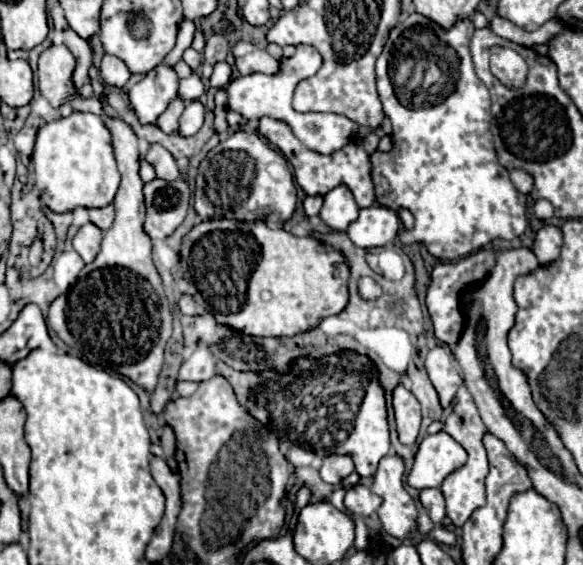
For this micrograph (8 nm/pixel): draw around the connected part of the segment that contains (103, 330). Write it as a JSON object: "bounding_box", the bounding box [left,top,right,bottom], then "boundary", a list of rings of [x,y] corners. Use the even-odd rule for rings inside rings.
{"bounding_box":[47,118,171,390],"boundary":[[[107,118],[105,126],[113,136],[113,152],[121,172],[121,186],[113,200],[115,204],[115,222],[103,234],[101,250],[97,258],[81,270],[79,280],[73,284],[67,296],[65,312],[49,312],[47,326],[71,348],[75,348],[87,362],[103,370],[113,370],[127,376],[145,390],[153,390],[163,366],[163,348],[171,336],[171,310],[163,292],[161,278],[151,260],[151,238],[143,230],[145,220],[145,200],[143,200],[143,180],[139,176],[141,156],[137,146],[137,136],[121,118]]]}

